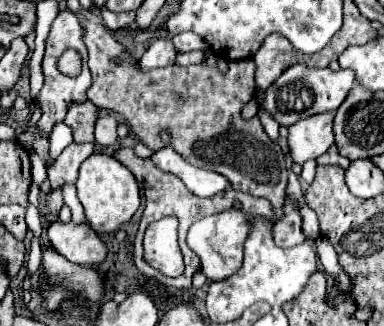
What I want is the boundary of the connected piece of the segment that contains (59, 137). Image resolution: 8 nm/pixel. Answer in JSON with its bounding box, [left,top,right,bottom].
[48,123,72,163]

